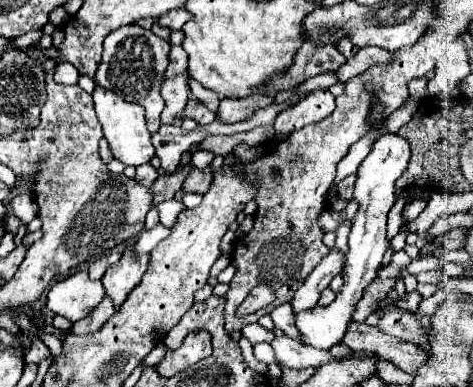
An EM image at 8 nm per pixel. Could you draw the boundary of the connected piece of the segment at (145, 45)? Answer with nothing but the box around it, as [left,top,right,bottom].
[95,24,171,134]

